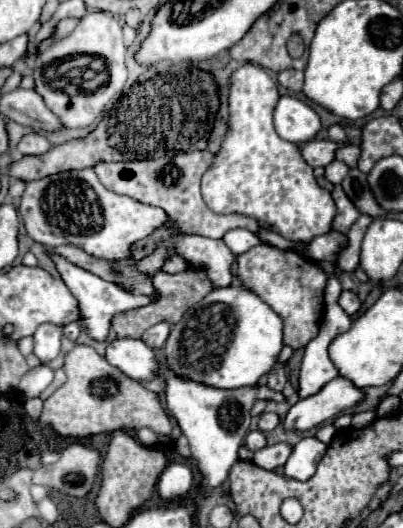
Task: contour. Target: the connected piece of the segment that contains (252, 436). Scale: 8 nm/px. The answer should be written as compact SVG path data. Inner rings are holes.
M249 431L247 439L245 439L245 447L249 447L251 451L257 451L257 449L263 449L265 445L267 445L267 441L263 435L257 435L257 431Z

